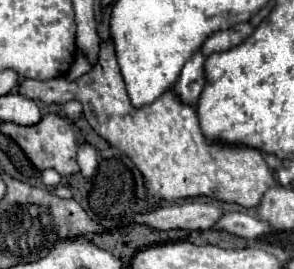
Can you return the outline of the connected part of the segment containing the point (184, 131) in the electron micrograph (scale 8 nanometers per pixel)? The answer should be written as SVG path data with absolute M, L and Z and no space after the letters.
M112 40L100 44L98 62L78 80L24 80L18 86L18 92L26 98L42 100L44 104L66 104L68 100L78 100L88 124L134 162L152 196L170 202L192 196L210 196L214 200L236 202L252 208L260 204L260 198L270 186L278 184L274 182L274 172L264 162L260 150L244 144L208 140L200 130L196 108L184 104L174 90L166 90L148 106L134 108L120 76Z

